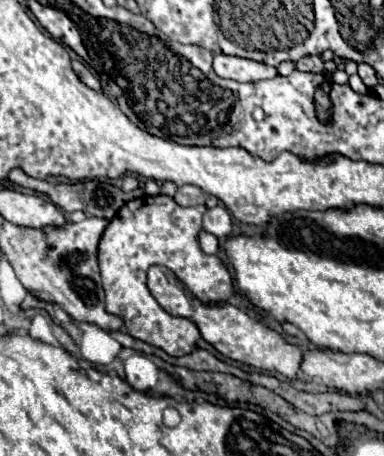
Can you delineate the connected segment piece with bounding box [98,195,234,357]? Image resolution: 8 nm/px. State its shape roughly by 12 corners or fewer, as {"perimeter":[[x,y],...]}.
{"perimeter":[[126,203],[100,239],[106,311],[172,357],[200,339],[146,287],[168,267],[204,305],[234,293],[200,249],[206,205]]}

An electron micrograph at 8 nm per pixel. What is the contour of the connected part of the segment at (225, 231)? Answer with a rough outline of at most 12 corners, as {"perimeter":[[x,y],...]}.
{"perimeter":[[208,209],[204,231],[226,239],[232,219],[226,209]]}

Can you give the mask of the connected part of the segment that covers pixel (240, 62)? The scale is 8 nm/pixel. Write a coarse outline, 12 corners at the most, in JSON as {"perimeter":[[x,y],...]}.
{"perimeter":[[214,55],[214,71],[240,83],[274,79],[276,67]]}

